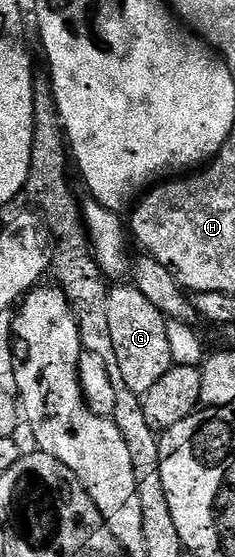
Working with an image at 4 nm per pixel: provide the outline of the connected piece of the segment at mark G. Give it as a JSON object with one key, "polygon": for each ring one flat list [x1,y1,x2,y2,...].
{"polygon":[[113,284,108,287,107,332,111,332,111,348,115,348,115,360,123,376,123,384,137,395,143,395,147,388,159,380,174,366,171,346,167,344,167,321,165,315,139,292,132,284]]}

